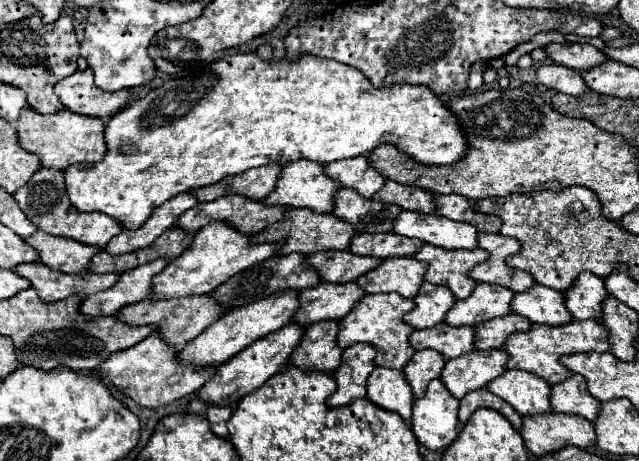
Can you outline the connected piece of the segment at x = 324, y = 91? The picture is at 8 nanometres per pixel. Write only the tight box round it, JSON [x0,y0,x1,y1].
[65,53,467,229]

